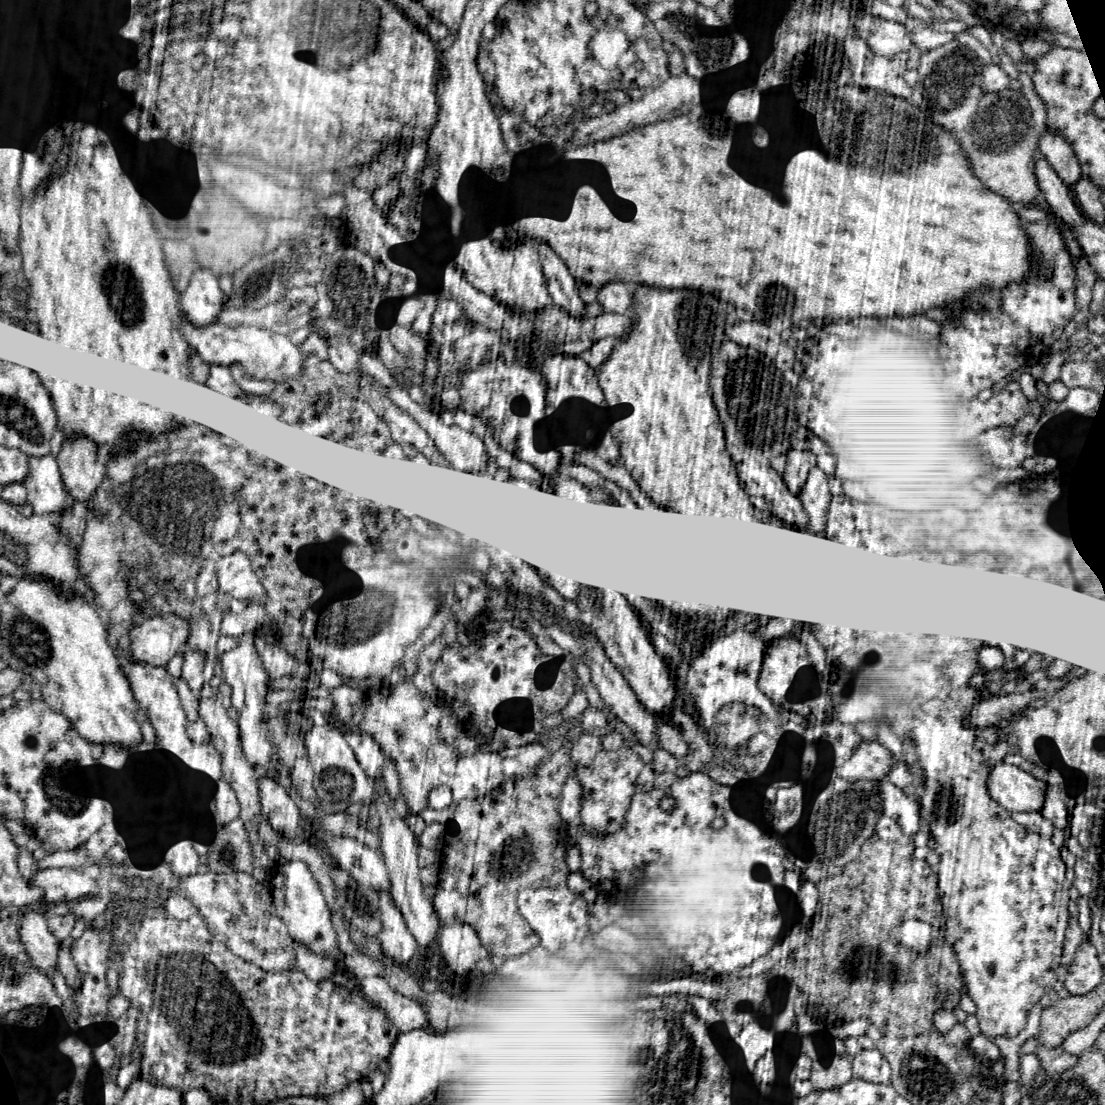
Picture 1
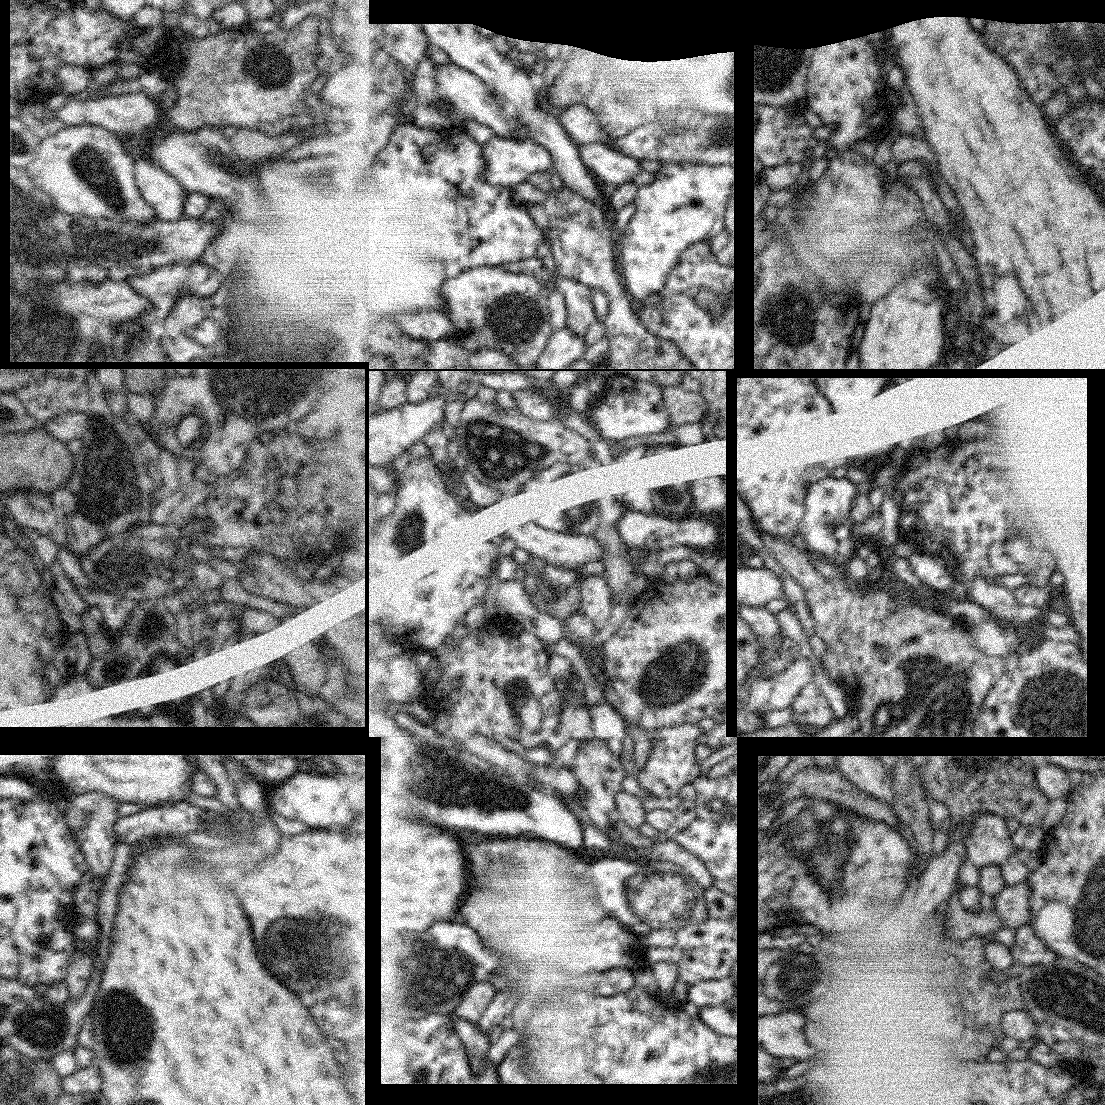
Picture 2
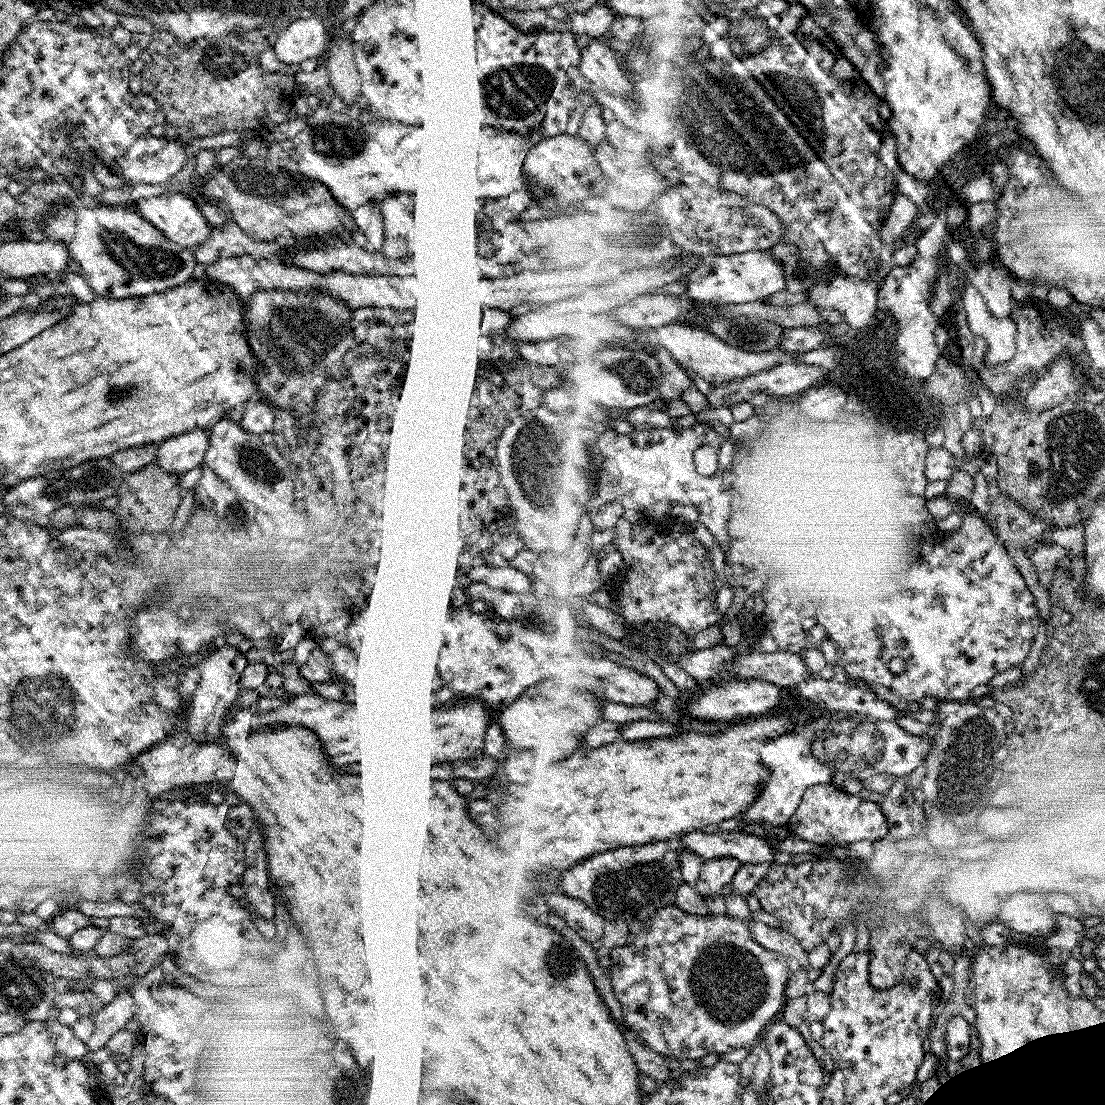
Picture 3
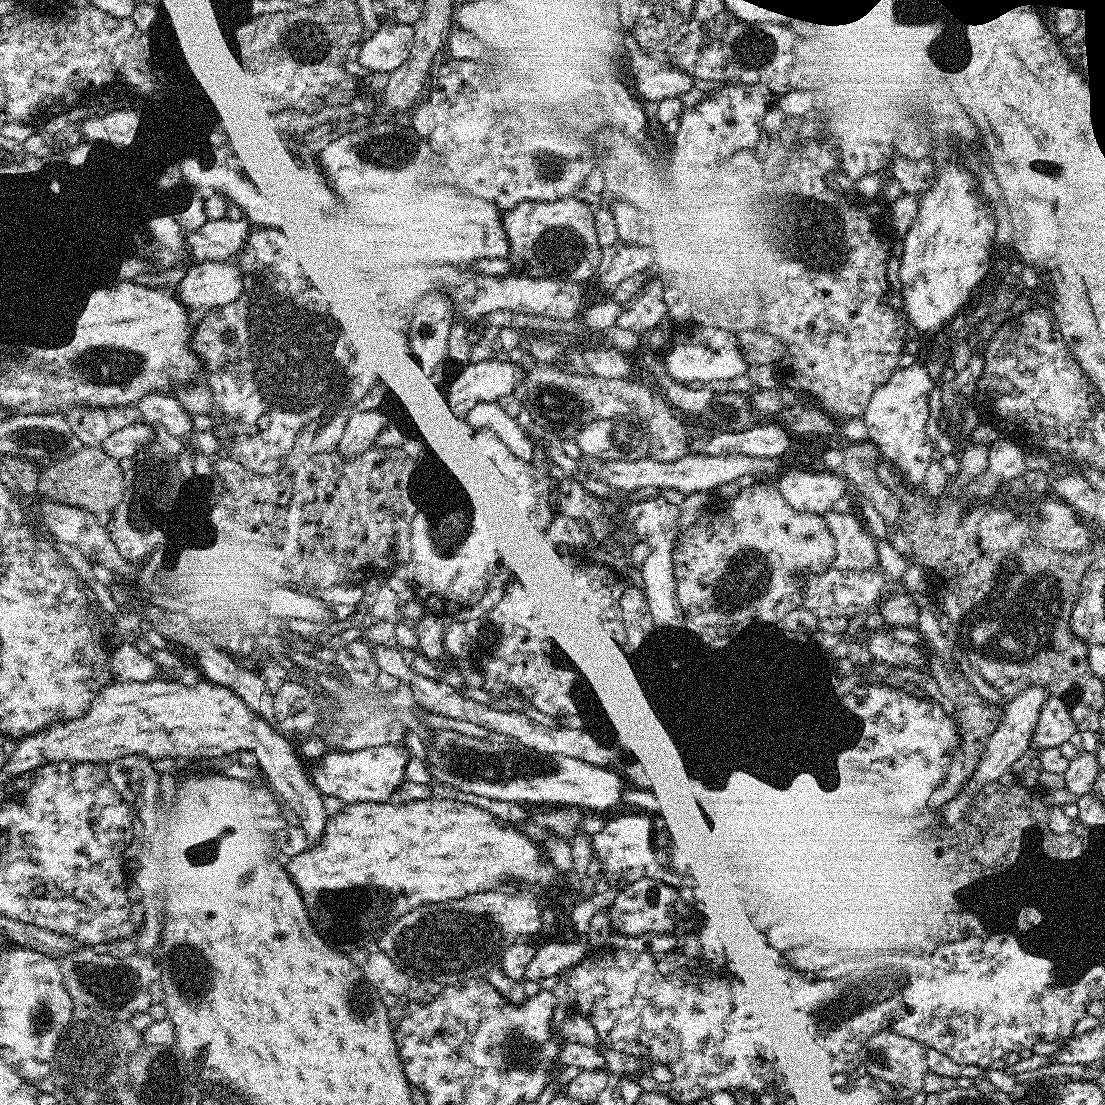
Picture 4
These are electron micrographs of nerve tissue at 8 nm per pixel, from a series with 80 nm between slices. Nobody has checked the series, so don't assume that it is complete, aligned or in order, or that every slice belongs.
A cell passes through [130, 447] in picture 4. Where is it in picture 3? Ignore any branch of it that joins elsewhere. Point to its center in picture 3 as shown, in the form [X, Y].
[184, 452]

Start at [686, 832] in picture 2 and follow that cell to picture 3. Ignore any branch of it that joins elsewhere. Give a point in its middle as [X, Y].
[955, 613]

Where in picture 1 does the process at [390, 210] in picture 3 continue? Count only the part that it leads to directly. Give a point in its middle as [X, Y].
[155, 640]

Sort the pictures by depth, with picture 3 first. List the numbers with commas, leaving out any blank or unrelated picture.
3, 1, 4, 2

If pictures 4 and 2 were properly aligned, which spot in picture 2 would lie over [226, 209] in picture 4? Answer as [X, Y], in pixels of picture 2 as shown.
[218, 208]

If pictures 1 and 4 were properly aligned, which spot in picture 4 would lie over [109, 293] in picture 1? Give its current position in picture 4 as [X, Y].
[102, 353]

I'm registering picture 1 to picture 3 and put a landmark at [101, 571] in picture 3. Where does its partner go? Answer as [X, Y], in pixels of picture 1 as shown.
[258, 165]

